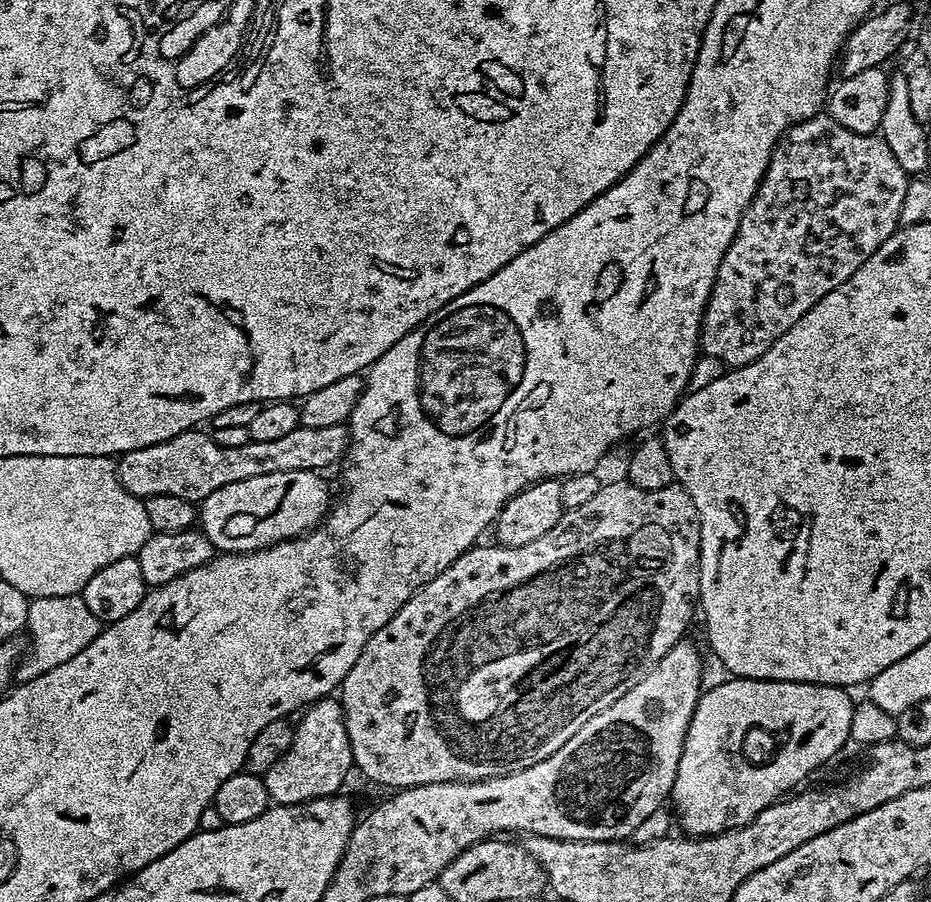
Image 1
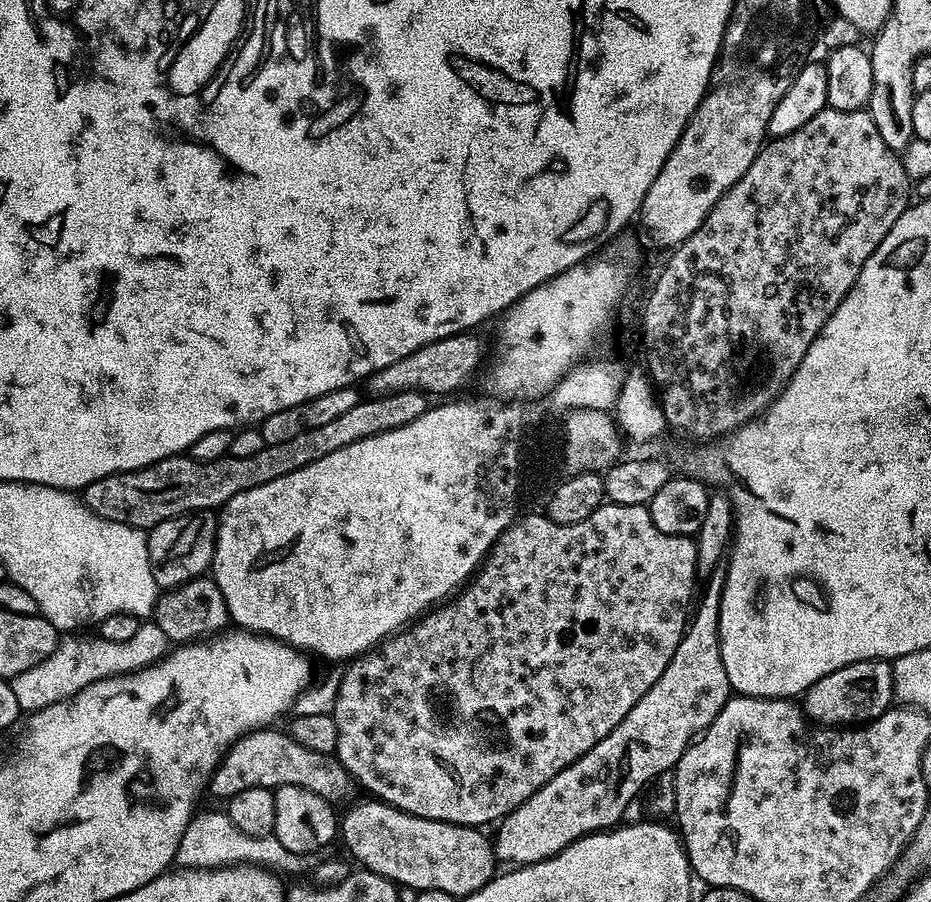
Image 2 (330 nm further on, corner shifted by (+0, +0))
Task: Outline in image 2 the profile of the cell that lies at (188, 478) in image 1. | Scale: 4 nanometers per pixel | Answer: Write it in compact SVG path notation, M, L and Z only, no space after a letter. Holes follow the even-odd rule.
M373 395L373 400L362 398L358 406L346 410L338 418L333 418L327 426L318 430L306 430L306 434L298 434L298 438L290 442L278 442L277 444L265 444L258 454L250 454L250 458L234 458L223 456L214 462L198 462L187 454L167 456L164 460L154 462L145 468L139 468L137 472L115 472L98 482L82 489L82 500L91 512L100 516L103 520L112 520L118 524L129 524L131 528L143 528L145 530L154 527L158 522L166 518L176 516L180 512L203 512L216 510L227 504L234 494L242 494L242 490L250 490L254 486L262 486L266 482L274 482L274 478L282 478L282 474L294 474L302 466L310 462L318 462L318 458L326 458L326 454L334 454L334 450L342 450L342 446L350 446L350 442L358 442L362 438L370 438L371 435L382 434L383 431L394 430L404 423L403 411L396 410L398 401L395 395Z

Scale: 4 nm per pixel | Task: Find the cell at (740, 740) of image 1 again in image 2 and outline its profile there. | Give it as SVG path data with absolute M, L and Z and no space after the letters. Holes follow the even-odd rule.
M863 660L818 678L802 694L802 711L816 726L859 726L877 720L894 704L892 665L887 660Z

